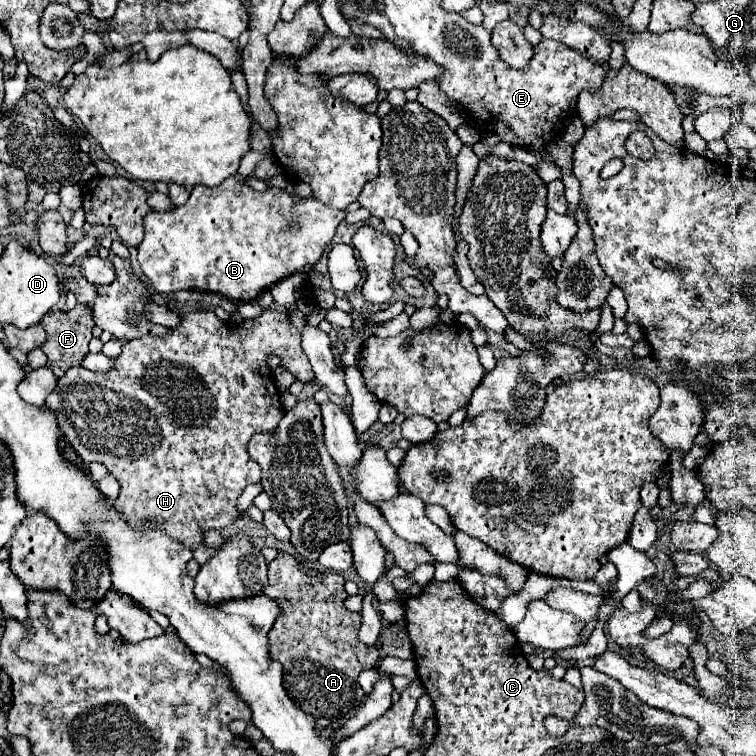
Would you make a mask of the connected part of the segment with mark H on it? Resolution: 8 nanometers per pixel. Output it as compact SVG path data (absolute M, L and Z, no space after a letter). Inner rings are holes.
M264 310L258 318L254 320L244 320L240 326L230 330L230 324L220 322L216 318L214 312L190 312L182 318L182 322L174 328L174 332L170 336L158 338L158 336L144 336L142 340L130 340L122 346L120 356L116 358L114 368L108 374L98 374L98 372L90 372L84 366L74 366L70 368L62 378L58 378L58 384L54 388L54 392L46 398L46 408L50 408L56 414L58 426L62 430L62 434L68 438L68 442L72 444L74 450L80 452L80 458L90 464L90 462L100 462L104 464L110 474L120 482L120 496L114 502L114 508L126 516L126 522L130 524L130 528L138 528L138 530L146 530L146 528L158 528L164 534L168 534L172 540L184 544L190 550L196 550L198 546L204 544L204 532L206 530L222 530L232 526L238 518L240 512L236 508L236 502L242 494L242 490L248 484L260 482L260 466L250 458L246 444L252 438L252 434L256 432L264 432L264 430L274 430L278 426L278 422L284 416L282 410L282 402L278 396L278 388L274 384L272 372L266 364L266 358L270 354L276 352L278 348L278 330L296 330L290 322L288 322L288 314L280 312L280 310Z

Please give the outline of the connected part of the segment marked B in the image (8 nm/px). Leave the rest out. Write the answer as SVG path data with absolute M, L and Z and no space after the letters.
M250 150L242 158L238 174L230 176L220 186L210 188L198 184L192 188L186 204L166 212L152 210L144 216L146 236L138 246L138 264L156 292L170 296L178 290L202 290L226 296L230 300L250 302L262 296L262 292L266 292L276 282L314 266L322 258L328 242L336 234L338 220L344 220L344 212L322 204L314 196L300 198L294 194L292 198L292 194L282 188L256 192L246 182L254 176L256 162L262 158L264 154Z

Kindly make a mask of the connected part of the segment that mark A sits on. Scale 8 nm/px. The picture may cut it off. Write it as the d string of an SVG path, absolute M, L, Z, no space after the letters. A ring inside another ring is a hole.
M278 552L278 556L268 564L268 586L264 594L278 600L278 604L282 604L282 616L278 616L272 630L268 632L270 658L284 666L284 688L290 700L306 714L312 714L316 720L316 728L324 730L332 722L354 714L362 706L364 690L358 684L358 674L362 670L374 668L376 662L380 660L380 654L376 646L366 646L356 636L360 626L360 614L350 612L344 606L344 598L348 596L344 590L344 582L346 582L344 576L330 570L314 570L312 576L302 568L304 562L286 552ZM288 572L296 572L296 574L288 578Z

